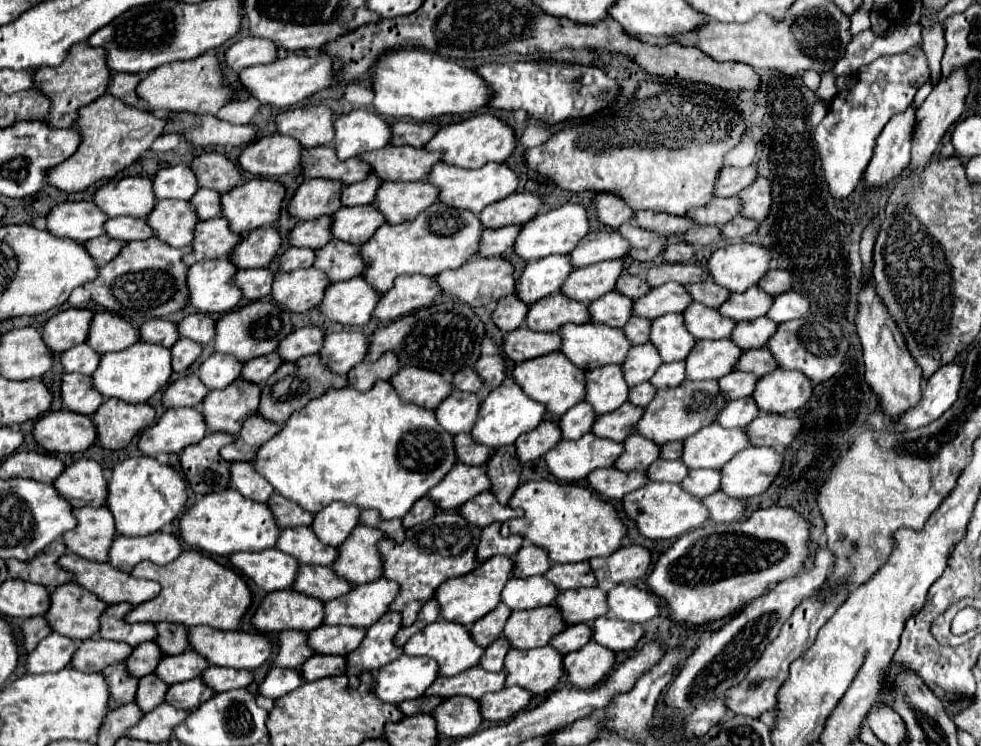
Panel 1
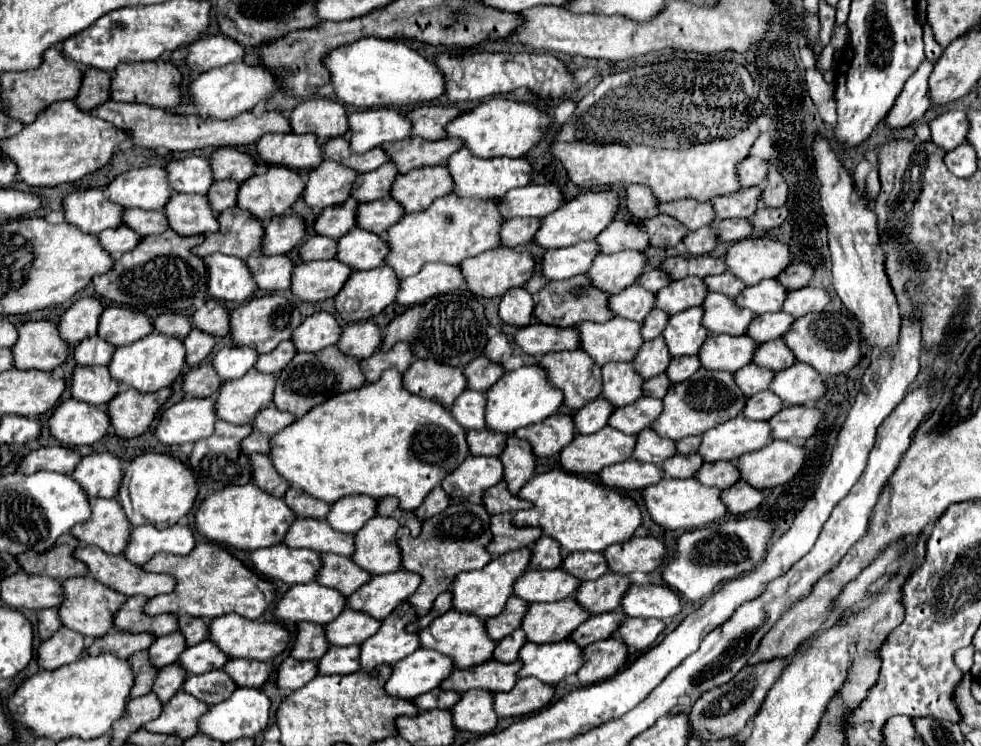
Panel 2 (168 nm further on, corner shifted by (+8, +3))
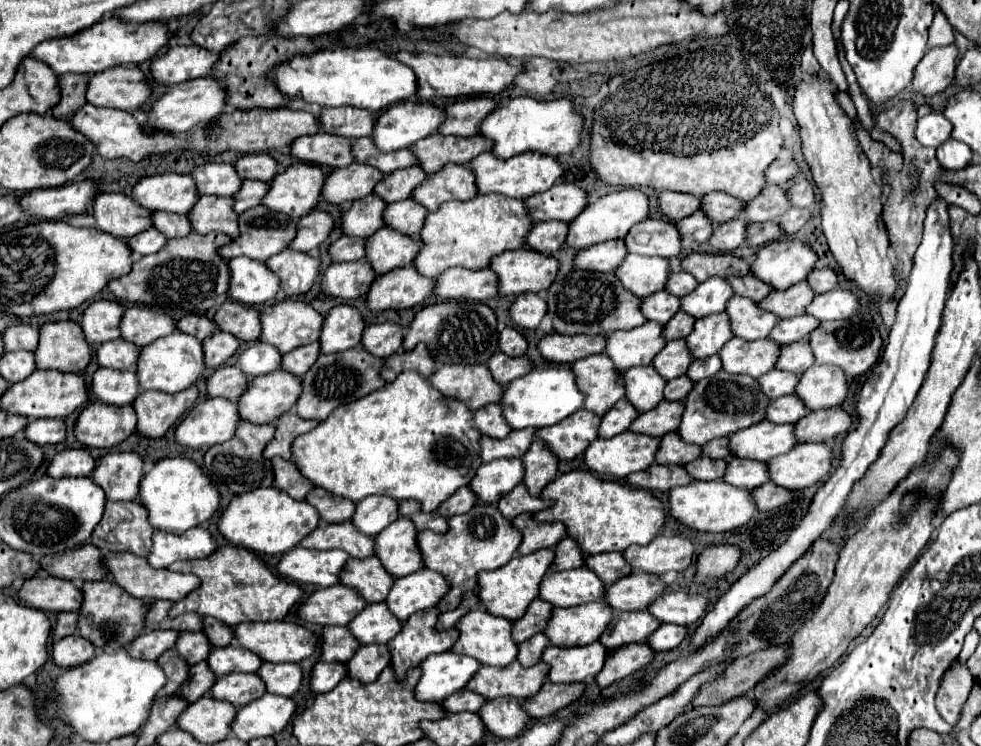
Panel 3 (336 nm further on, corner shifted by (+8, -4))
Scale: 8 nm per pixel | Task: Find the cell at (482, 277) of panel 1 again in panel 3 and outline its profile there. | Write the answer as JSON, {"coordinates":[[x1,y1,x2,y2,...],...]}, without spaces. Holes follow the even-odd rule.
{"coordinates":[[520,247,490,259,488,269,498,275,500,295,520,295,548,289,556,277,558,261,538,251,530,251,528,247]]}

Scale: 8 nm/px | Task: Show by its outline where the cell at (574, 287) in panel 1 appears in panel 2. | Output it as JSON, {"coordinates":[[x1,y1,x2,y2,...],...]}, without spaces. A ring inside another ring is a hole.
{"coordinates":[[638,250,600,254,594,260,588,276,594,280,594,284,598,284,598,288,610,294,618,294,640,280,646,270,646,264,648,256]]}

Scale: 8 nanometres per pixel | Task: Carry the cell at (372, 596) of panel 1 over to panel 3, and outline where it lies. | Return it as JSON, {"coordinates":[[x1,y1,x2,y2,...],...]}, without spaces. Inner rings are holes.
{"coordinates":[[418,569,416,573,410,573,394,581,394,587,386,597,386,603,396,619,406,621,412,613,434,607,446,591,448,583,442,575,430,569]]}

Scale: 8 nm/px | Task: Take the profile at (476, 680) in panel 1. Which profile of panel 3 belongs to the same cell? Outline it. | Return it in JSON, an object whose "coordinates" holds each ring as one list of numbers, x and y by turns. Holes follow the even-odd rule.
{"coordinates":[[510,663,506,667,482,667,466,689,484,695,486,699,496,697,530,697,534,695,546,677,546,663,536,663,534,667,522,667,520,663]]}

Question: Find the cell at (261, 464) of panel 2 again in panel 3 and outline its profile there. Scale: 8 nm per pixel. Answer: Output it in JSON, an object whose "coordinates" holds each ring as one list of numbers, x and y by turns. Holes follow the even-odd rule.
{"coordinates":[[274,457,272,467,274,467,274,487,278,487,280,491,286,491,292,499,302,501,306,497,306,493,312,489,310,481,306,481,302,475,298,475,294,463]]}

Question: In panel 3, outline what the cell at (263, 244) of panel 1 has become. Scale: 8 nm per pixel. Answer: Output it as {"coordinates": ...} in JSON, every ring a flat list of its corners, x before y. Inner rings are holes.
{"coordinates":[[310,211,308,215,304,215,298,221,296,237,290,241,288,247,294,251,308,253,308,251,316,249,320,243,324,243,324,239,332,231,332,227,334,227,334,223,332,223,332,217,328,213]]}

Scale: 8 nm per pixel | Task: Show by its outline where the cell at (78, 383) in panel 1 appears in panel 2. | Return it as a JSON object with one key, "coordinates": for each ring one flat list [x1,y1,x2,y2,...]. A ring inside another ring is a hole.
{"coordinates":[[78,366,70,390,72,398,100,406,108,404,120,392,120,384,110,376,106,366]]}

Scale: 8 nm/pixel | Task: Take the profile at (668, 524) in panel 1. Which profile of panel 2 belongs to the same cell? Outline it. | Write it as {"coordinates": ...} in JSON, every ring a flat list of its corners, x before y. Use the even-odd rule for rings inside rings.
{"coordinates":[[664,478,662,482,644,488,644,502,652,520,668,530,696,530,716,520,724,520,730,512,720,496,722,496,720,488,704,486,696,478,686,478,686,480]]}

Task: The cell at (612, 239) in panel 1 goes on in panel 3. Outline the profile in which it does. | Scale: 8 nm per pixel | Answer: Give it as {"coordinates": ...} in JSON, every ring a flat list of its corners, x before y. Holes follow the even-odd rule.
{"coordinates":[[644,219,636,223,624,237,626,251,638,255,676,257,680,253,680,235,676,227,666,219],[640,235,640,239,636,239]]}

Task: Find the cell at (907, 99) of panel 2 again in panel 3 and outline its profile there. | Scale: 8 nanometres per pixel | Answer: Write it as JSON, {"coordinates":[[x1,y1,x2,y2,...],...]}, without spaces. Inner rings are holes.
{"coordinates":[[956,45,930,49,914,69,912,93,924,99,942,93,954,79,956,63,958,63]]}

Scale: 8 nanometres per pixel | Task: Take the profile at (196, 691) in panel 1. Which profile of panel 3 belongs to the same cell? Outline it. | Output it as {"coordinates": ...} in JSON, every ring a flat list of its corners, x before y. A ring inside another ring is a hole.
{"coordinates":[[234,673,234,675,224,675,214,681,210,687,210,695,214,699,222,699,228,703,234,703,236,707,242,707,250,703,250,699,258,699,266,693,264,683,256,673]]}

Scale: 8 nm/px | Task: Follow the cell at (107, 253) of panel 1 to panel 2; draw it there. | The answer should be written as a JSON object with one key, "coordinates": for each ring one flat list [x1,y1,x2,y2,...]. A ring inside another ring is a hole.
{"coordinates":[[120,226,120,228,110,228,110,230,104,230,98,234,100,238,100,244,110,252,110,256,122,256,124,252,130,252,132,248,136,248,142,240,142,236,138,232,134,232,132,228,128,226]]}

